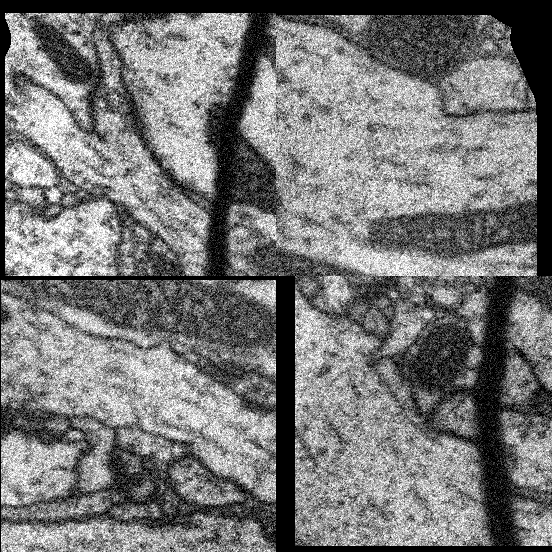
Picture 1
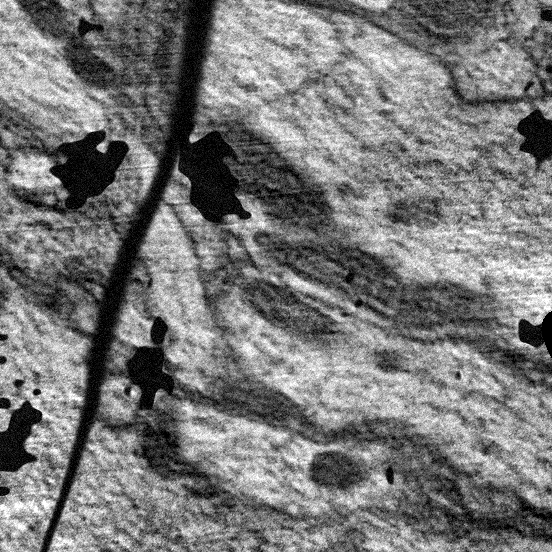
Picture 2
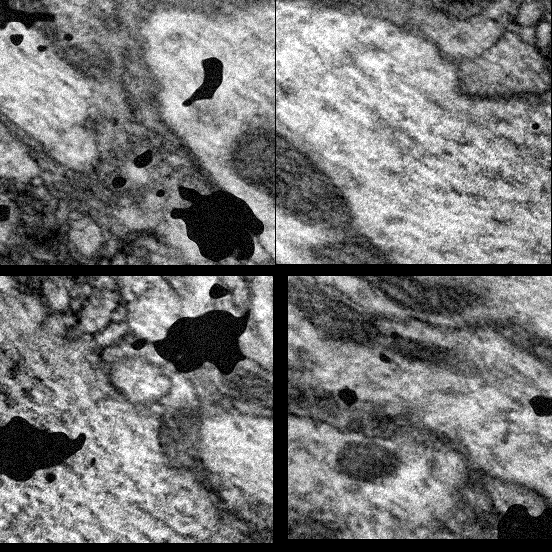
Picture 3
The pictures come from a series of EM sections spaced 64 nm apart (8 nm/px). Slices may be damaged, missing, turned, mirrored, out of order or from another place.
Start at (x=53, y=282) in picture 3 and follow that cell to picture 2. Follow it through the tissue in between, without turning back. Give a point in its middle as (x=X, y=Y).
(x=87, y=318)

